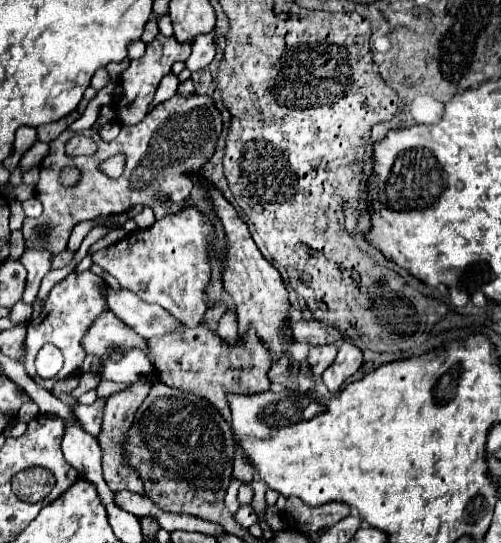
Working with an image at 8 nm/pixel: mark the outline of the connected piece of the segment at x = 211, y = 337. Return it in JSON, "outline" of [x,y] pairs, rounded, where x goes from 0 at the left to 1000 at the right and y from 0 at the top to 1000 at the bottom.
{"outline":[[[363,600],[363,615],[327,615],[323,622],[291,626],[295,659],[307,670],[311,692],[331,707],[363,722],[395,726],[411,733],[451,773],[459,773],[459,751],[451,722],[471,726],[515,726],[539,718],[535,681],[539,681],[539,648],[527,630],[499,604],[487,619],[471,622],[471,634],[451,634],[431,611],[411,600],[375,604]]]}

